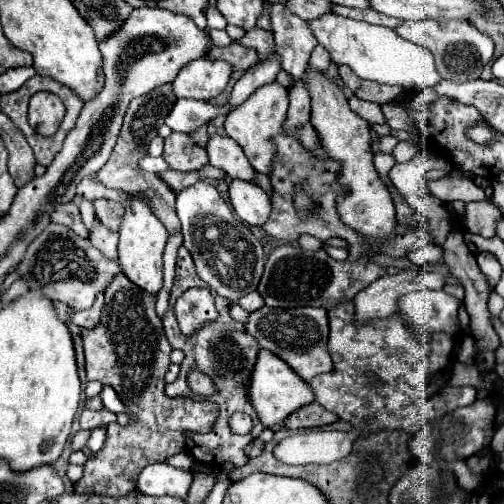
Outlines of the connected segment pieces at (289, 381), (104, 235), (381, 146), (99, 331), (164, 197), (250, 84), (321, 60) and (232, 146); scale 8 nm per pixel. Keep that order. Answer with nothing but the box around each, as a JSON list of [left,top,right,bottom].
[[250,350,314,426],[90,218,119,258],[370,136,398,154],[74,274,216,496],[98,84,180,232],[230,54,280,110],[310,46,332,72],[206,136,256,184]]

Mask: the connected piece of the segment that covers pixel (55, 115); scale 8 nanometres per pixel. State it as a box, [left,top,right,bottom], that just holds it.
[28,96,64,136]

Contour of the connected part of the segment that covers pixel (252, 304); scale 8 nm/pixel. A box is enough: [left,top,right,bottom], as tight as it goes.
[238,292,264,312]

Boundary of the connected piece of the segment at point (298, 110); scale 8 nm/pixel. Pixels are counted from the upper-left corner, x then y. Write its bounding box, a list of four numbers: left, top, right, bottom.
[284,80,310,136]

